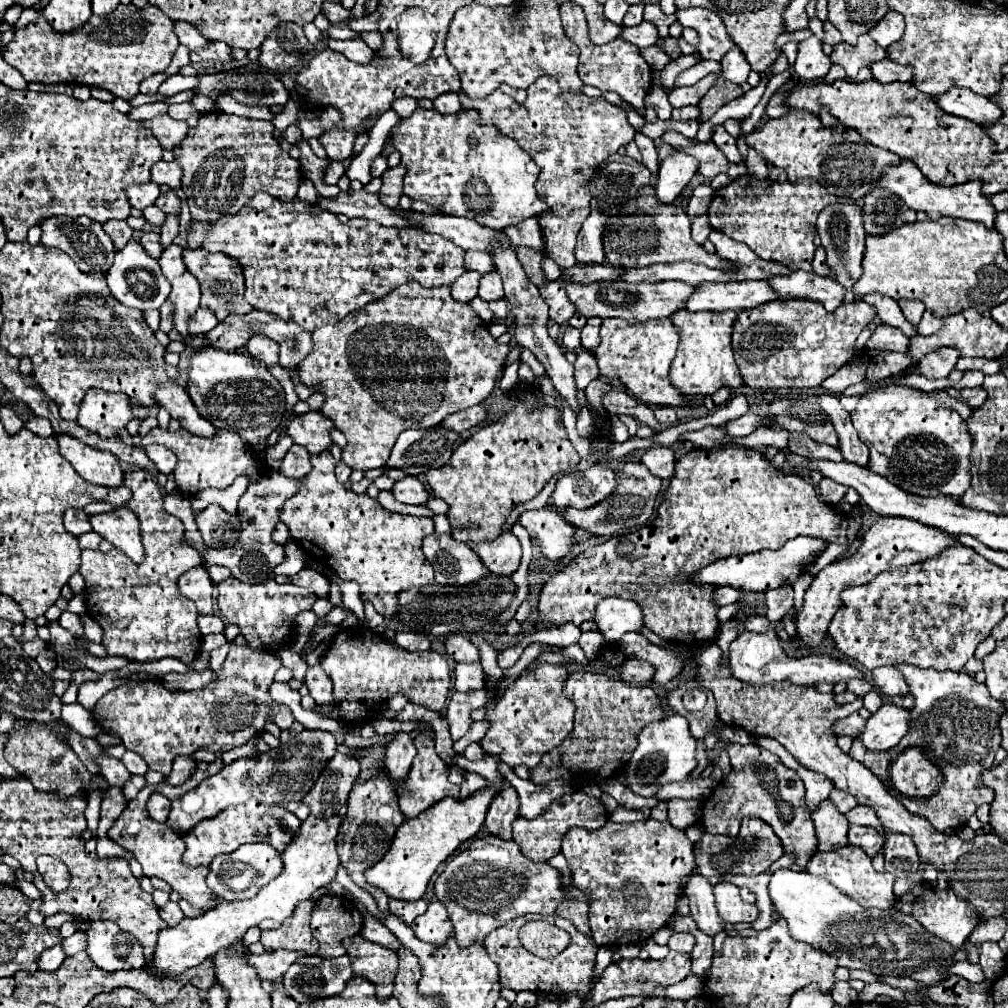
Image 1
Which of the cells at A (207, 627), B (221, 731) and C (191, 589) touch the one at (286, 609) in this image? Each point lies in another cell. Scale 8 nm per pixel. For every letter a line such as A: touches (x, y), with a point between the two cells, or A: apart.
A: touches (221, 617)
B: touches (260, 649)
C: touches (214, 603)

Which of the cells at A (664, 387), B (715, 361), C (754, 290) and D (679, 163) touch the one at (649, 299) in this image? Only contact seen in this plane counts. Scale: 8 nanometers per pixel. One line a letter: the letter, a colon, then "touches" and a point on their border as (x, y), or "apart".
A: touches (636, 320)
B: touches (676, 312)
C: touches (689, 296)
D: apart

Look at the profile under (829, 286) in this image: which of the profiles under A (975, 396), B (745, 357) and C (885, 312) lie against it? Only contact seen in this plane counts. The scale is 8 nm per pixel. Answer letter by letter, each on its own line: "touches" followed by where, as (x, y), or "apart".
A: apart
B: touches (815, 301)
C: apart

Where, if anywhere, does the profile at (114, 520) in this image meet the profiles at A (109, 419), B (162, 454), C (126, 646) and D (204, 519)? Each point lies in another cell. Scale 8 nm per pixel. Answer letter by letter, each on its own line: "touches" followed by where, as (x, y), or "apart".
A: apart
B: apart
C: touches (140, 539)
D: apart

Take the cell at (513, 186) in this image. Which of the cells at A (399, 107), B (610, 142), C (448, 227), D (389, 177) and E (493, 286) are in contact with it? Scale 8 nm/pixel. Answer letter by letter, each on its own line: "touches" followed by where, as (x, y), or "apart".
A: touches (410, 115)
B: touches (524, 152)
C: touches (473, 221)
D: touches (404, 177)
E: apart

